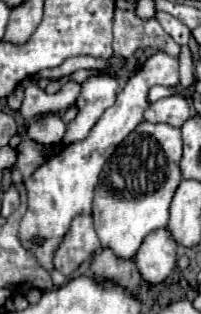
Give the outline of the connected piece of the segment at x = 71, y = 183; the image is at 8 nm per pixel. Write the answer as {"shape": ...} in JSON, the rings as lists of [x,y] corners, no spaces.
{"shape":[[[156,52],[150,56],[142,70],[138,70],[124,86],[122,92],[118,92],[118,98],[114,106],[110,106],[98,122],[92,126],[90,134],[66,146],[58,156],[44,162],[36,172],[24,180],[24,188],[28,192],[28,210],[20,222],[18,238],[26,250],[34,254],[38,264],[46,270],[52,270],[54,264],[54,252],[62,244],[64,236],[70,230],[70,224],[76,216],[90,216],[92,214],[92,200],[94,200],[94,188],[98,186],[102,166],[112,156],[114,148],[144,120],[144,110],[148,106],[146,96],[148,90],[156,84],[162,86],[176,86],[178,84],[178,60],[170,58],[166,52]]]}

